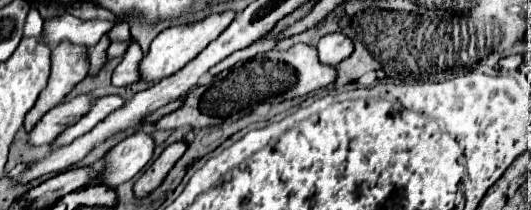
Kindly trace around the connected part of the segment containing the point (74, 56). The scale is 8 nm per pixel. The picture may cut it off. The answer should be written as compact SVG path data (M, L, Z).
M60 43L51 51L51 72L45 89L26 114L24 128L30 132L34 125L53 107L61 103L72 87L88 73L86 47Z

